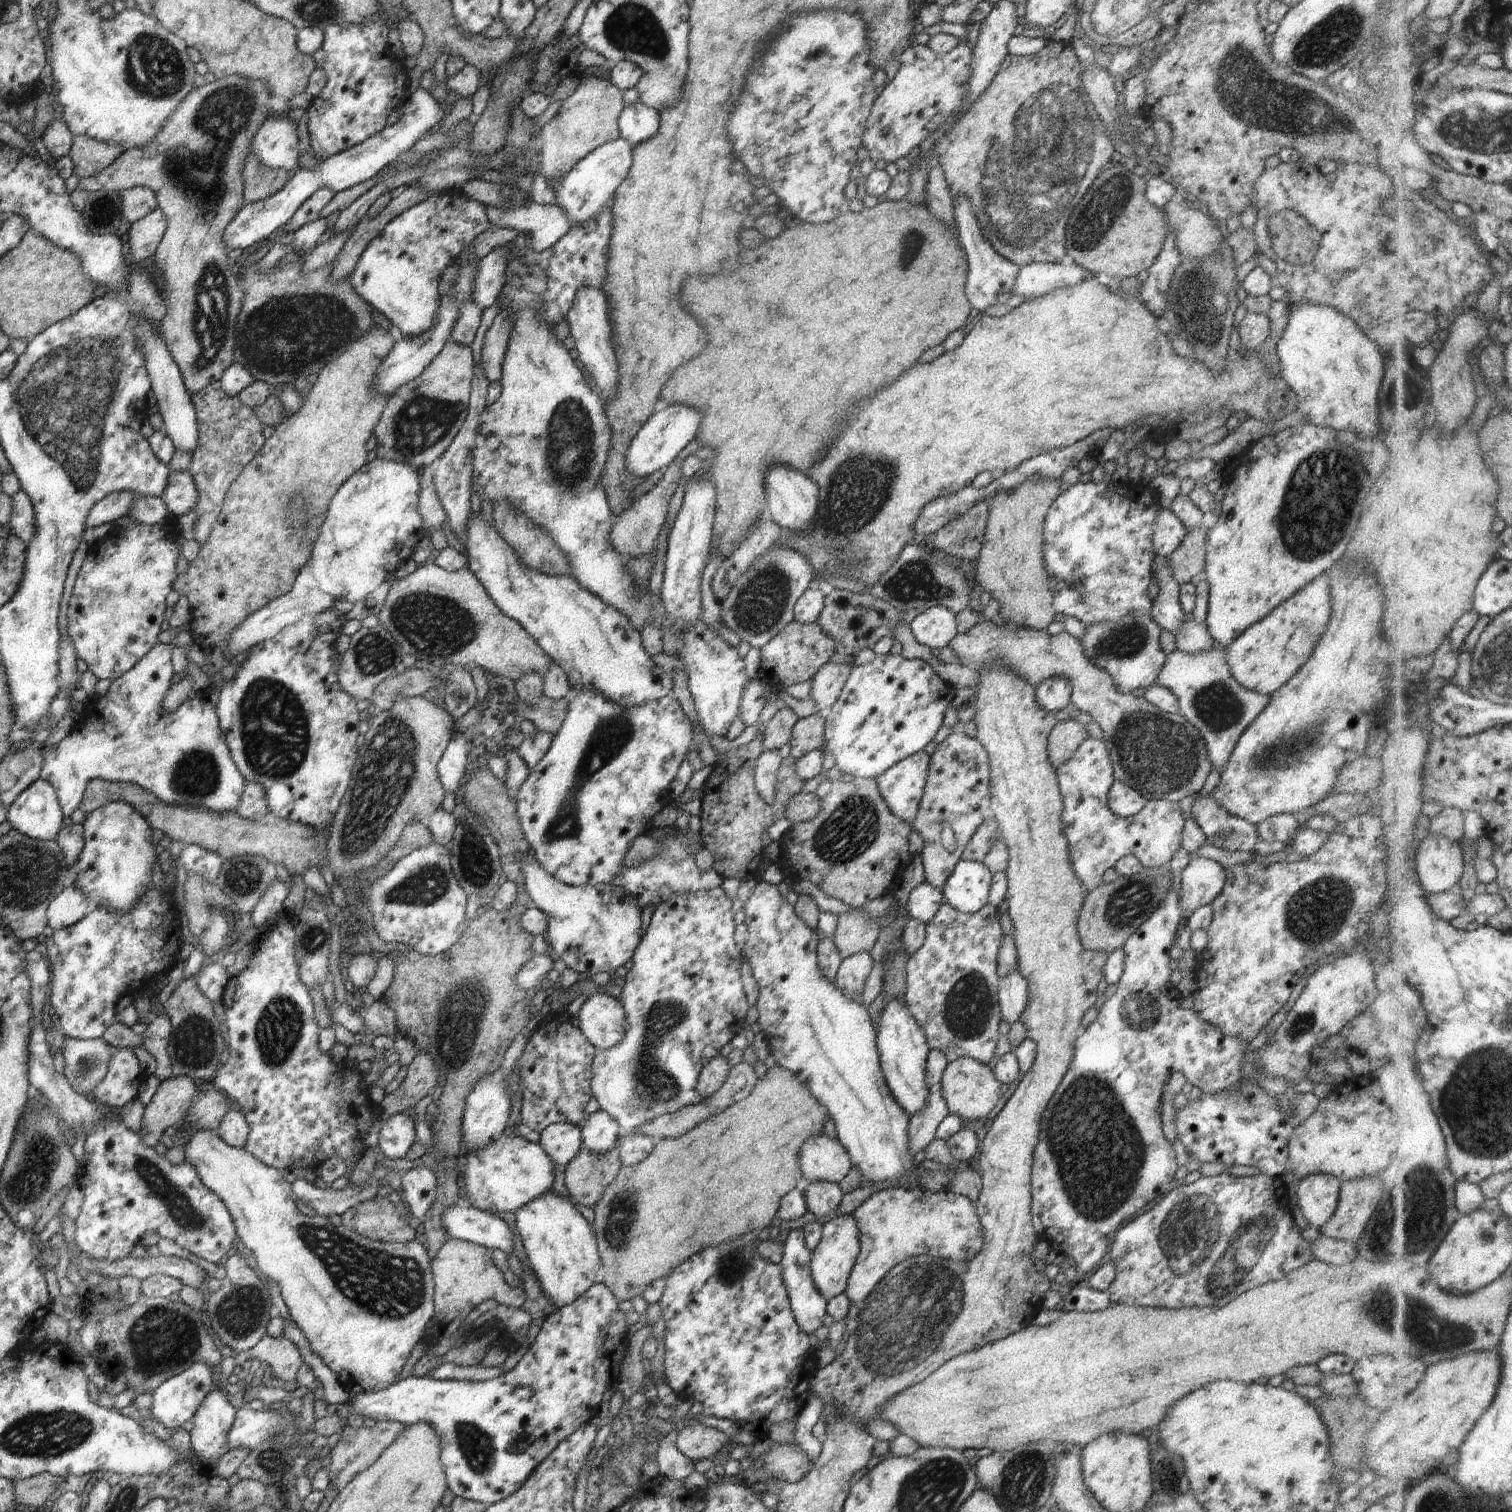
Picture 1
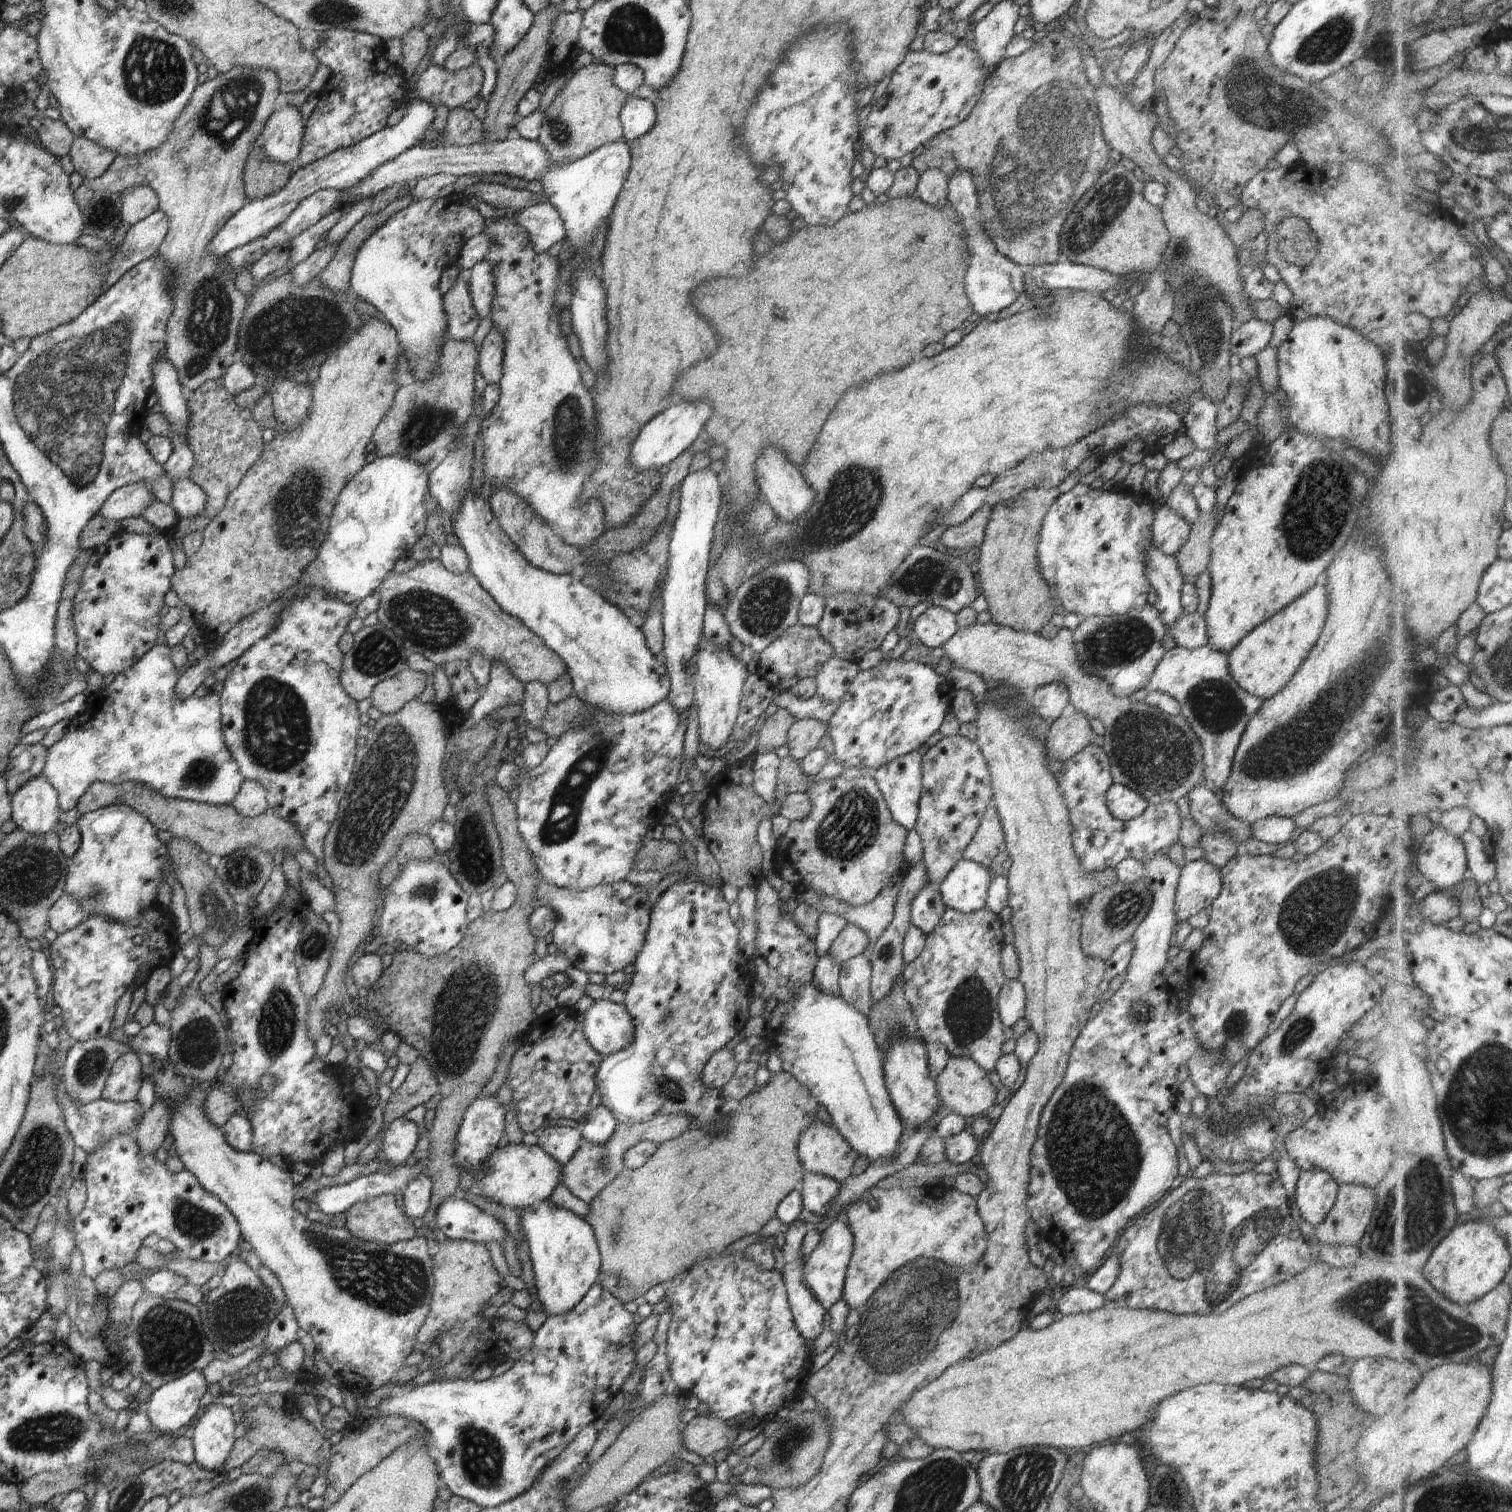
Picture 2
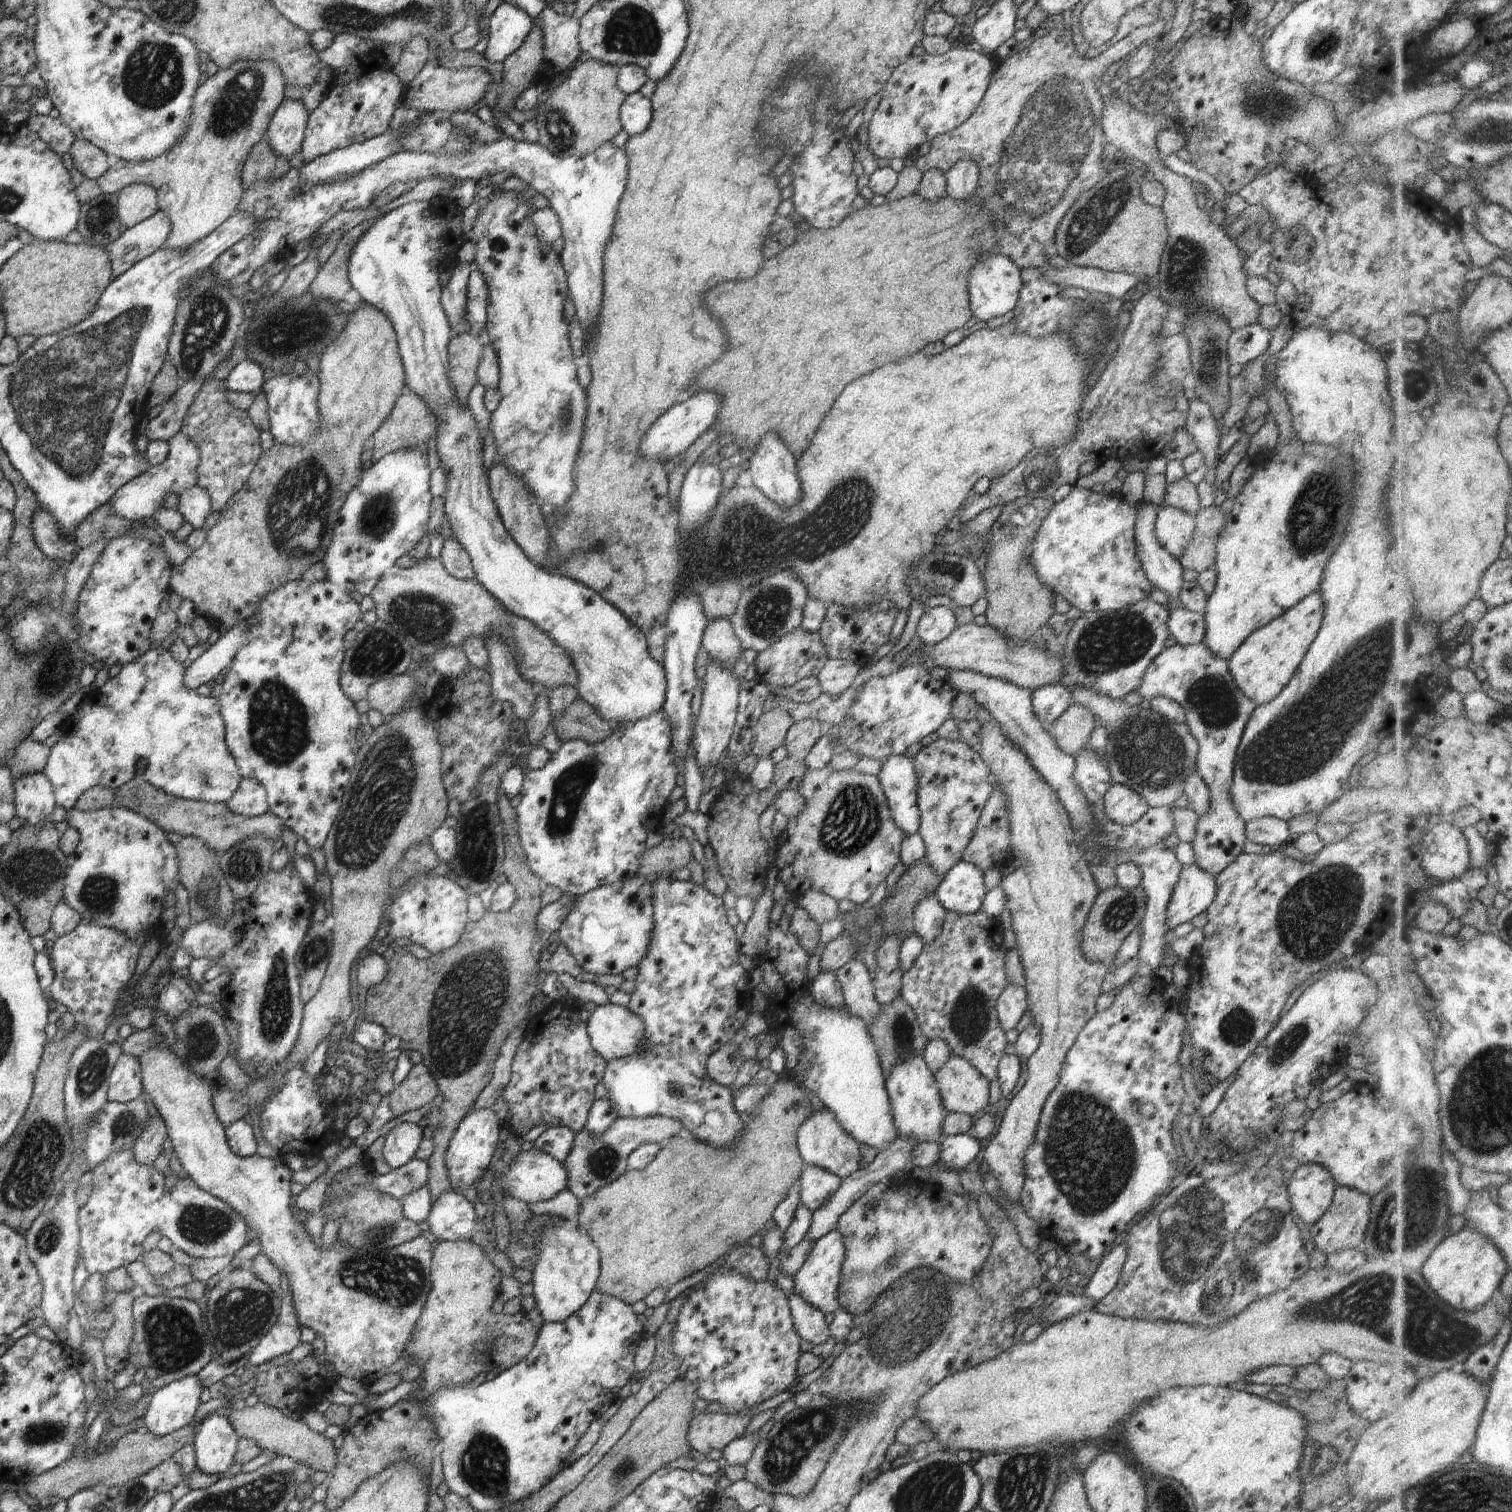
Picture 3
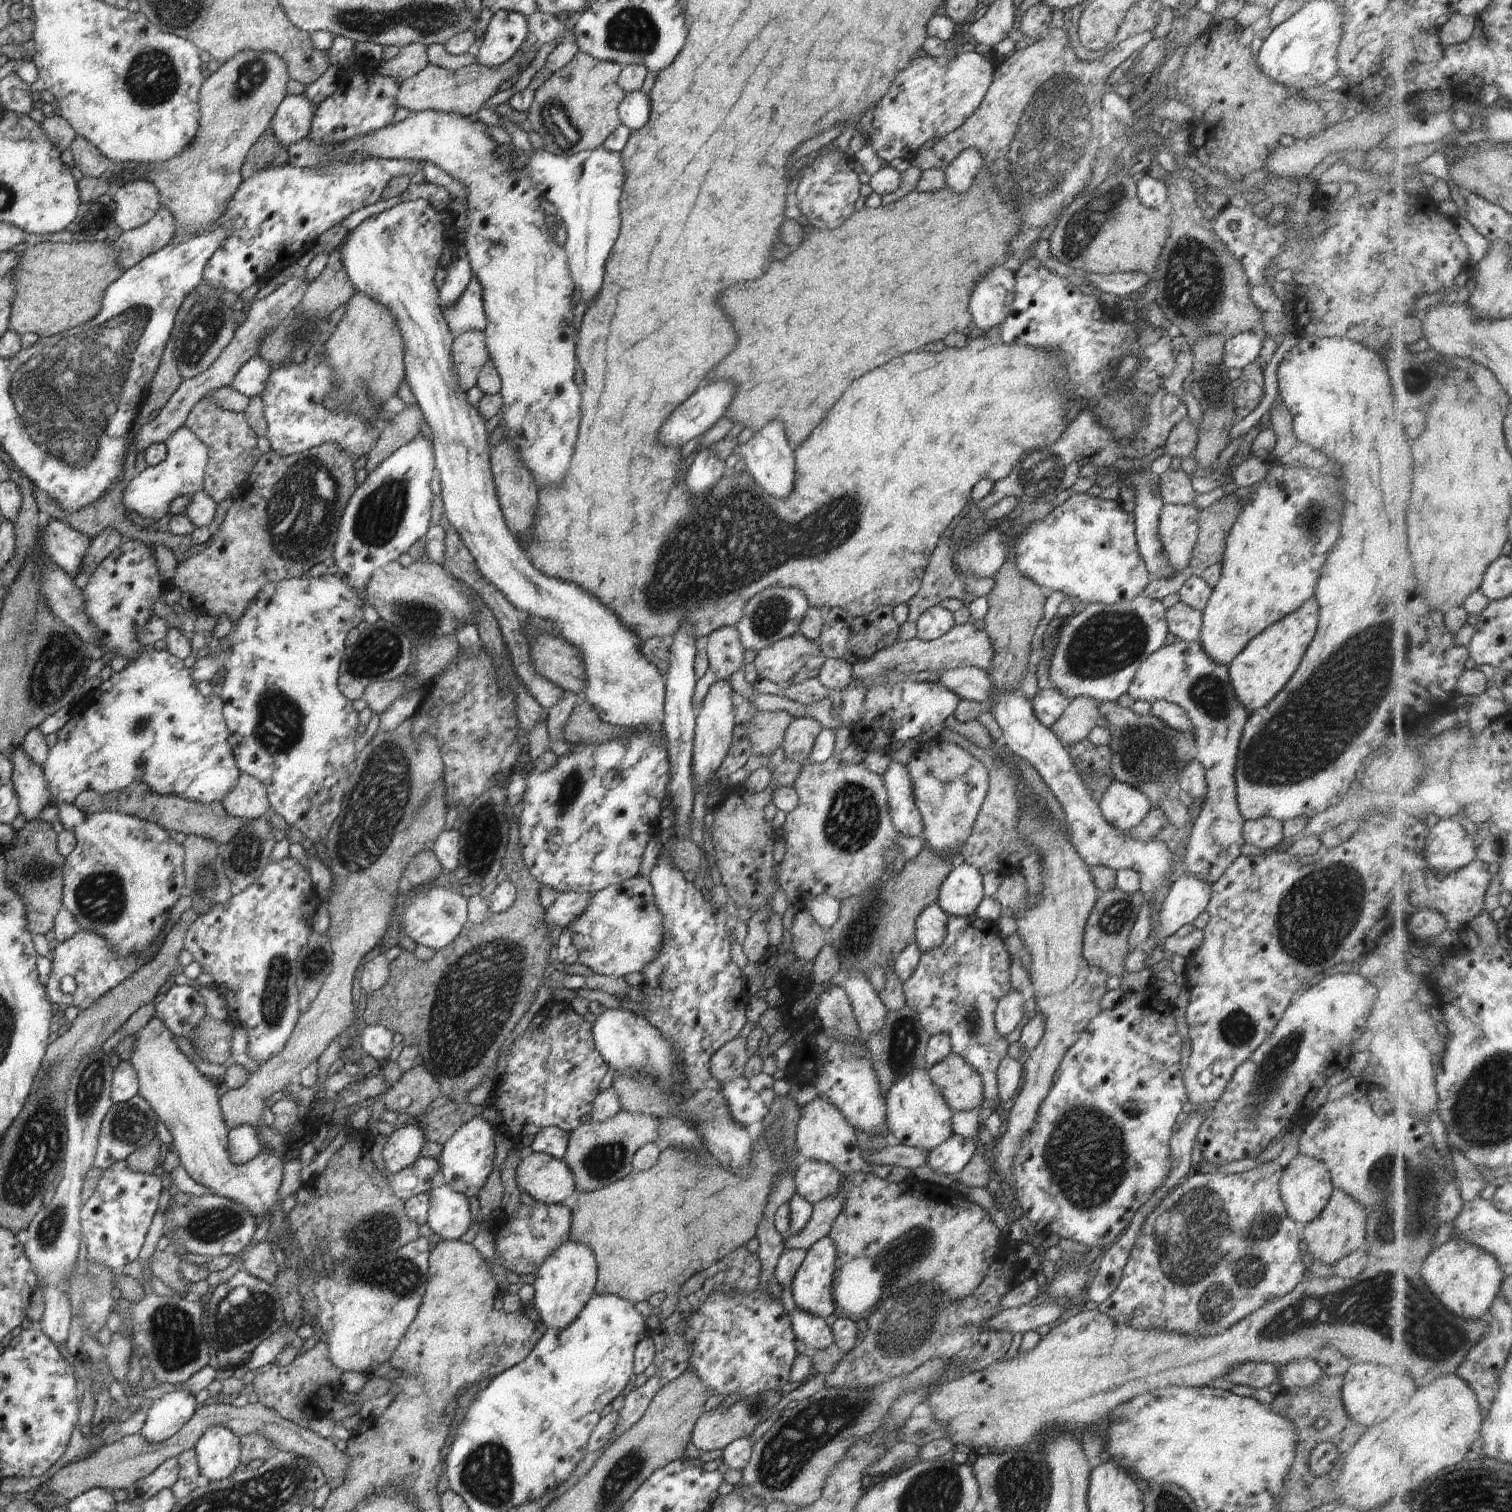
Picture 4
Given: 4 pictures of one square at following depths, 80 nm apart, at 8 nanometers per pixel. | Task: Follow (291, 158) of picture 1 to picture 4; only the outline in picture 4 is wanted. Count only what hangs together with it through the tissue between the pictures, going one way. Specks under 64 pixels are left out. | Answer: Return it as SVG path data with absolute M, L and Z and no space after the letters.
M305 94L286 95L269 124L283 147L288 148L308 136L317 106Z

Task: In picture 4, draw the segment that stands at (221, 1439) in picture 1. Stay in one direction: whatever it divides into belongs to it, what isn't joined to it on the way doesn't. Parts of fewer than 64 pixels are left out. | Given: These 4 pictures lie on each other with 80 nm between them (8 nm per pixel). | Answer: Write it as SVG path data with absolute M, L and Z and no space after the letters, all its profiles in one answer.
M211 1426L194 1448L202 1476L208 1482L229 1478L241 1462L241 1440L231 1430Z

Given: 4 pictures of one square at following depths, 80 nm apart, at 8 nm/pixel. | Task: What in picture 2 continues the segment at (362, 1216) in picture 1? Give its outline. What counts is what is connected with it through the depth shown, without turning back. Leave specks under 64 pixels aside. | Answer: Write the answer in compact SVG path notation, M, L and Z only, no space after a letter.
M395 1196L368 1197L348 1208L344 1228L362 1240L362 1244L368 1242L368 1244L393 1245L396 1242L408 1241L416 1236L417 1228L412 1224L412 1220L404 1216L402 1212L403 1210L396 1203Z

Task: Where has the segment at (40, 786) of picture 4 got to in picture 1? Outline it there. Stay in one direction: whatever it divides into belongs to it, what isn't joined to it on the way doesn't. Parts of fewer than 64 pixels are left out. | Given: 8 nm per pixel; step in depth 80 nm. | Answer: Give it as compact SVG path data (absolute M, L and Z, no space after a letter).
M43 779L28 786L7 810L13 829L42 842L57 838L64 817L54 788Z

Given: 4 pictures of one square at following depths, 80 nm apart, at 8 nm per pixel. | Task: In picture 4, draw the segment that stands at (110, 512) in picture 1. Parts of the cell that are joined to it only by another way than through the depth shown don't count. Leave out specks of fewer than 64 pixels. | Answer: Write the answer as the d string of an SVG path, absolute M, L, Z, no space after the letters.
M185 424L178 427L164 444L167 448L164 462L136 474L130 484L125 486L122 495L126 510L137 512L154 522L170 513L169 504L176 497L192 496L204 490L205 468L209 461L206 445Z

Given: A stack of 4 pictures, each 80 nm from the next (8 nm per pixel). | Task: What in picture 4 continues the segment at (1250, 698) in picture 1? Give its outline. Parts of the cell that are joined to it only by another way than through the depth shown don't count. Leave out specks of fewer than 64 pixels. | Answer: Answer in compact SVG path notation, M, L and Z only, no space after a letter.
M1180 641L1162 645L1138 667L1135 677L1130 681L1127 693L1132 700L1146 700L1151 704L1156 701L1168 701L1182 707L1189 716L1193 726L1196 750L1194 760L1204 769L1207 795L1203 800L1200 814L1193 822L1193 829L1187 840L1187 853L1183 857L1185 873L1195 876L1202 882L1214 884L1226 872L1226 869L1242 854L1240 847L1245 844L1243 824L1245 818L1239 811L1237 803L1237 784L1235 783L1235 766L1240 737L1244 725L1248 722L1250 712L1236 700L1232 685L1228 679L1226 665L1213 661L1201 647L1199 641Z

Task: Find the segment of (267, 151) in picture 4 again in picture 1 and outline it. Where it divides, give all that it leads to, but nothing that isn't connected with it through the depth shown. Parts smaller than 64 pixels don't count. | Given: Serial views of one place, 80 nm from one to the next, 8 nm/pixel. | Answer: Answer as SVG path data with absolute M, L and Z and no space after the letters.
M248 156L244 162L244 199L252 204L270 198L280 192L289 182L289 173L284 170L270 170L264 164L258 164L254 156Z

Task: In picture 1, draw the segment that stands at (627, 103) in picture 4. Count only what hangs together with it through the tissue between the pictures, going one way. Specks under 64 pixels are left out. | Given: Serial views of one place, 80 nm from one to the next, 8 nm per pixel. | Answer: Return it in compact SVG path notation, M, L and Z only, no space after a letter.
M641 101L626 106L618 118L621 137L630 144L642 144L652 138L660 126L659 114Z

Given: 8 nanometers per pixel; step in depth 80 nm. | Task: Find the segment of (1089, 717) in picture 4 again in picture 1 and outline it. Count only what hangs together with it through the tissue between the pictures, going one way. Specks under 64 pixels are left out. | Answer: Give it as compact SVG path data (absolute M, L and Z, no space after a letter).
M1075 719L1056 724L1047 739L1047 756L1052 768L1056 770L1066 764L1086 738L1089 736L1085 725Z

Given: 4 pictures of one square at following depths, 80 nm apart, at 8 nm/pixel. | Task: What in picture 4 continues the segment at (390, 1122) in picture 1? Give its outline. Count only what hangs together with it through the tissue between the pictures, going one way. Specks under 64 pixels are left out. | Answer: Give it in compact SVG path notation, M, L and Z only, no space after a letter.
M414 1121L396 1129L383 1146L382 1154L387 1170L393 1175L414 1164L421 1156L425 1141L424 1132Z

